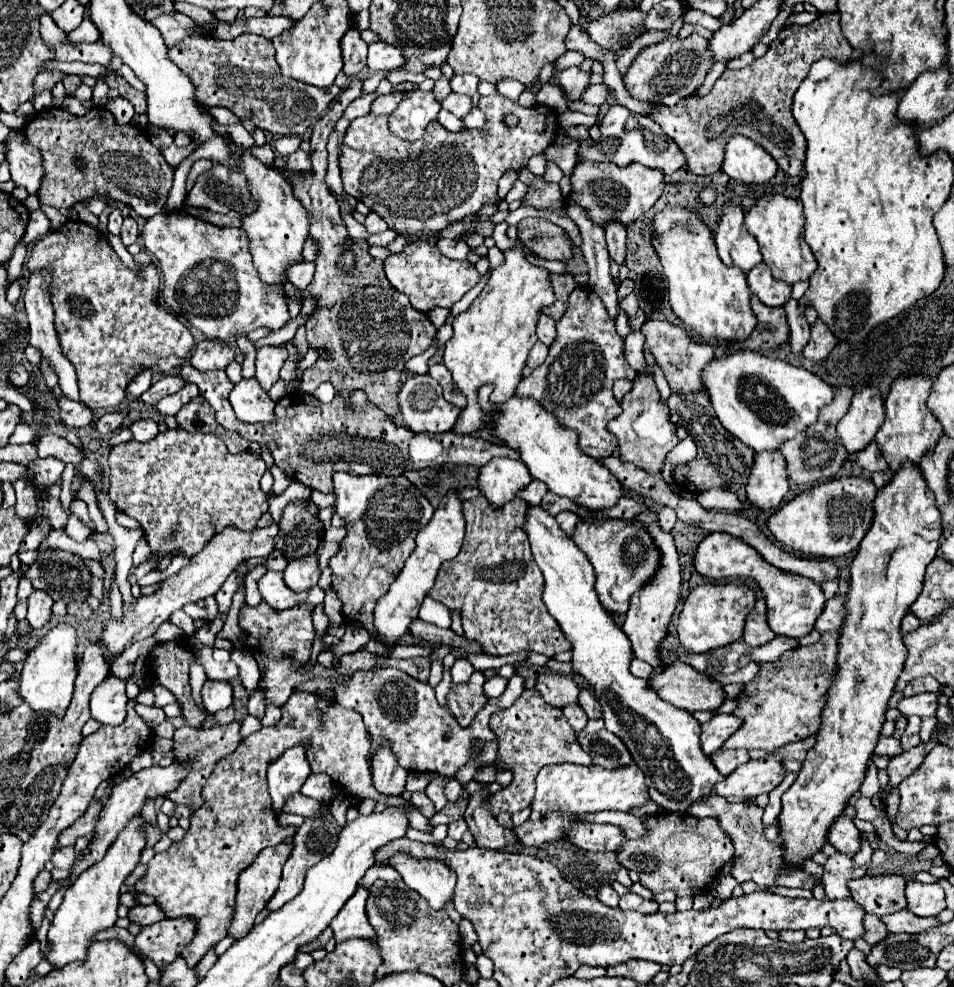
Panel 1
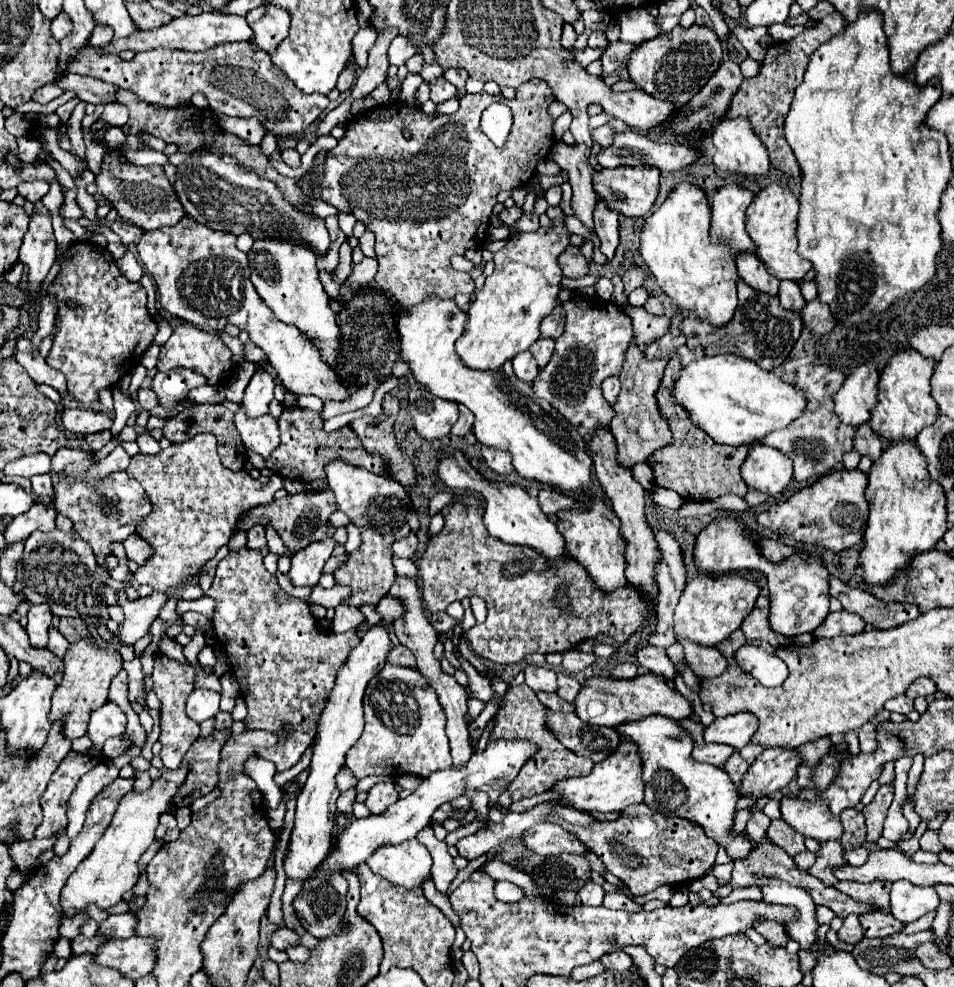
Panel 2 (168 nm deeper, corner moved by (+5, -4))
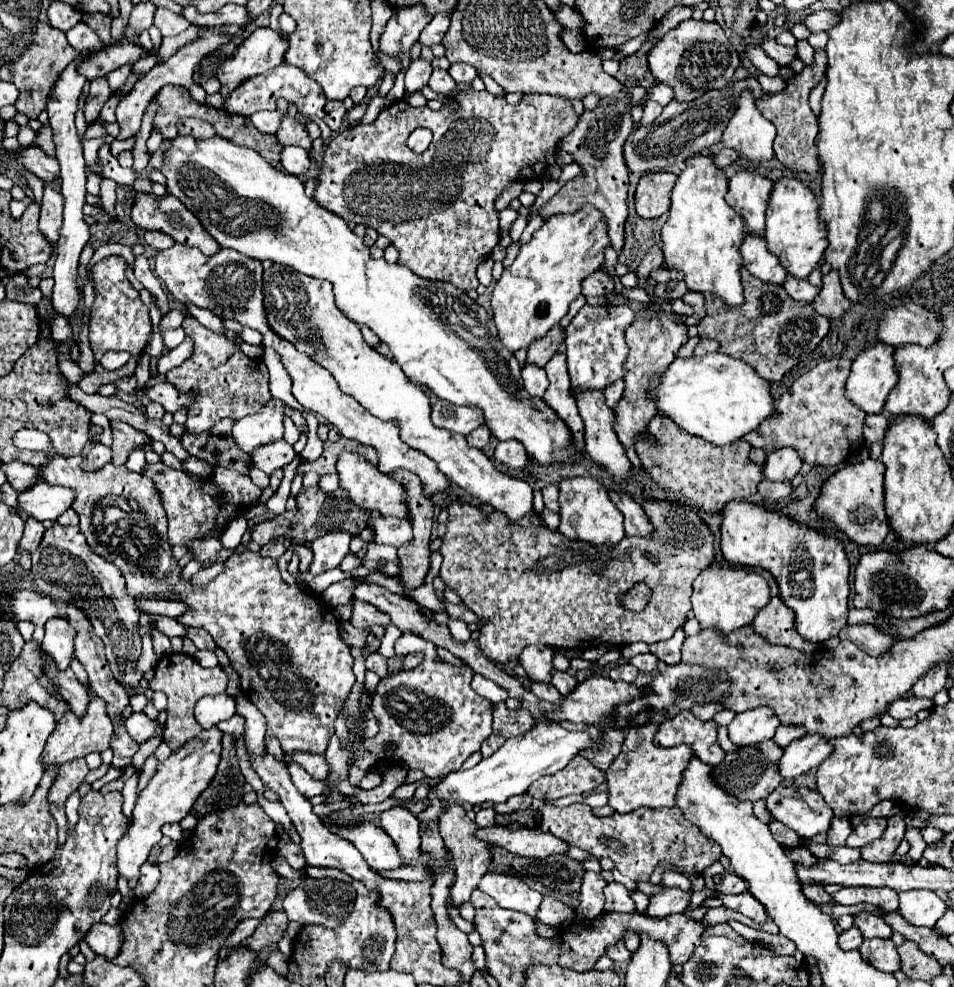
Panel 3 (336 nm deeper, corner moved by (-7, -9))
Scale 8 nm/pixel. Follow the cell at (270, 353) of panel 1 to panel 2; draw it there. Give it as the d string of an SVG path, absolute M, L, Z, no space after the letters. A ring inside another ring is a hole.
M256 372L244 392L242 408L248 418L268 414L268 404L274 400L274 380L268 372Z

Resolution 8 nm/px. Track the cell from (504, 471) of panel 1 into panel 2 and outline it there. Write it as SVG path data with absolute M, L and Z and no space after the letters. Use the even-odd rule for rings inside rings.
M482 446L482 456L486 460L486 464L498 472L498 474L510 474L514 468L512 468L512 456L506 452L506 450L498 450L498 448L488 448L488 446Z

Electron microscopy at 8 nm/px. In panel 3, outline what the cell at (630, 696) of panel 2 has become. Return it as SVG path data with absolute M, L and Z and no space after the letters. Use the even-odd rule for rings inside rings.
M588 677L556 705L550 717L556 721L596 725L596 721L604 721L616 705L624 705L624 701L632 701L632 697L640 697L640 687L608 677Z

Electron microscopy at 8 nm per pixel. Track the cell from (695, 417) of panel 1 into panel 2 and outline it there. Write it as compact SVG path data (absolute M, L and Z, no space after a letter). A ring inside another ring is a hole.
M670 326L670 332L664 334L660 340L656 340L654 344L650 344L646 350L648 358L654 358L654 356L668 358L666 374L662 378L660 388L656 390L656 402L658 402L660 414L664 416L664 420L668 422L668 426L672 430L672 442L668 446L656 450L648 458L648 466L654 472L654 484L660 488L670 488L670 490L678 492L684 500L694 500L694 502L714 500L724 494L744 496L748 486L740 476L740 466L746 460L748 448L716 444L712 438L708 438L706 432L700 432L696 426L692 426L692 422L688 420L688 414L676 404L676 400L672 400L672 382L676 382L676 376L680 374L680 368L682 368L676 348L682 346L684 342L686 342L686 338L678 330L678 326Z

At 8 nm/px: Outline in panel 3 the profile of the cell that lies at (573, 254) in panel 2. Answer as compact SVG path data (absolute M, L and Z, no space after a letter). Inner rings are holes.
M598 269L598 271L592 273L592 275L588 275L588 277L582 281L582 295L584 295L584 297L590 297L590 295L600 297L600 295L604 295L604 293L610 291L610 289L614 289L614 281L612 281L612 279L608 277L608 273L602 271L602 269Z

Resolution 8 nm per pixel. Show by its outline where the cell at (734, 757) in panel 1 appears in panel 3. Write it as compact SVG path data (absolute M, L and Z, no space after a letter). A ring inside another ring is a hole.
M690 711L678 713L672 721L664 721L660 731L654 737L658 747L676 747L688 745L702 763L720 765L726 757L724 749L716 743L716 723L714 721L700 721Z

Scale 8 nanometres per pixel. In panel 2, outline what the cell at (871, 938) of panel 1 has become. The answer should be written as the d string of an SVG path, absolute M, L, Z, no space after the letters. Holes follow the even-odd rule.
M848 916L842 924L842 928L838 930L838 940L848 942L848 944L858 944L862 940L862 928L858 922L858 916Z

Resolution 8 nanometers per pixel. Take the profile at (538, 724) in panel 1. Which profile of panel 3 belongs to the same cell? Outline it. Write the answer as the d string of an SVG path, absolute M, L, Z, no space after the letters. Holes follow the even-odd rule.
M574 757L560 773L540 777L540 781L534 781L534 785L528 789L528 795L534 799L550 801L572 793L592 791L604 781L604 771L596 769L586 757Z

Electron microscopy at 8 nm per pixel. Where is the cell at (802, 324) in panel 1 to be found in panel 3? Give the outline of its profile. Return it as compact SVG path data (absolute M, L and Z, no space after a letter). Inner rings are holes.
M786 277L786 283L784 283L784 289L786 293L794 299L794 301L812 301L816 297L816 293L820 293L818 287L810 285L808 281L804 279L794 279L794 277Z

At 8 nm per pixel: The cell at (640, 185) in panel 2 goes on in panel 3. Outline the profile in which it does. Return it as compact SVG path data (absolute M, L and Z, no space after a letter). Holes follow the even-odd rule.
M662 171L644 173L634 193L636 213L644 219L654 219L664 215L670 209L670 193L672 193L674 181L676 181L676 175L672 173L662 173Z

